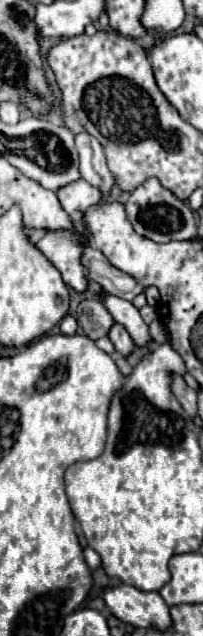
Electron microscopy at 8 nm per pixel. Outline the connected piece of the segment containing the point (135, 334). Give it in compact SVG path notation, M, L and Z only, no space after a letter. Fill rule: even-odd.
M107 295L105 297L105 307L107 311L113 315L113 319L117 323L121 323L129 335L133 337L135 345L147 345L151 341L149 337L149 327L143 323L139 311L131 305L131 301L127 299L121 299L121 297L113 297L113 295Z

